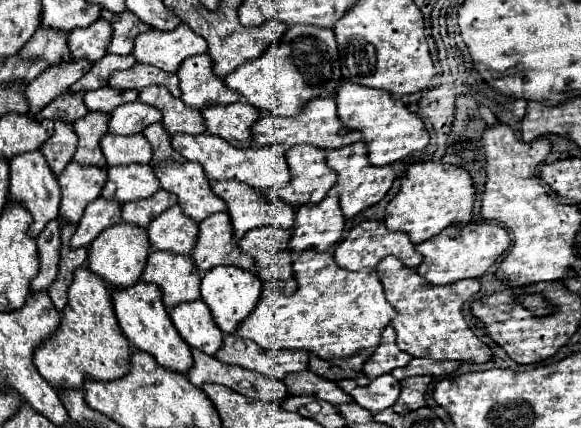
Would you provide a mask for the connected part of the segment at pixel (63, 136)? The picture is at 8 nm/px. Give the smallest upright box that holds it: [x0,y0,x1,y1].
[42,122,76,176]

